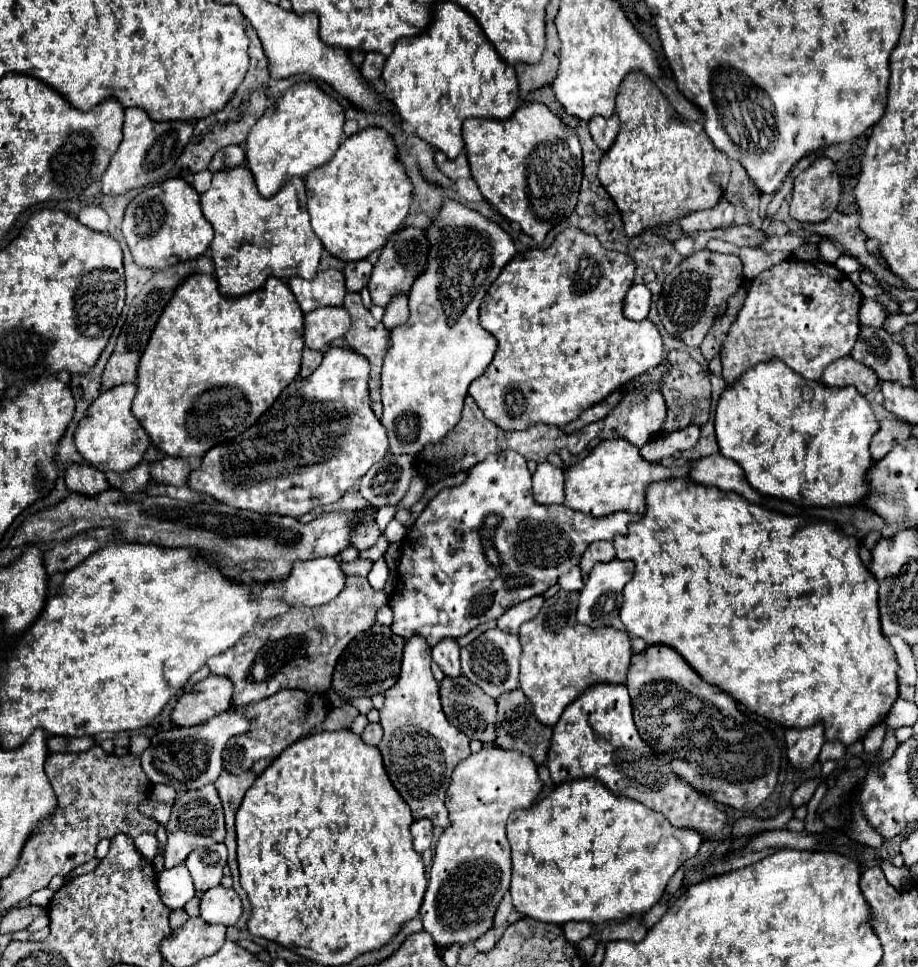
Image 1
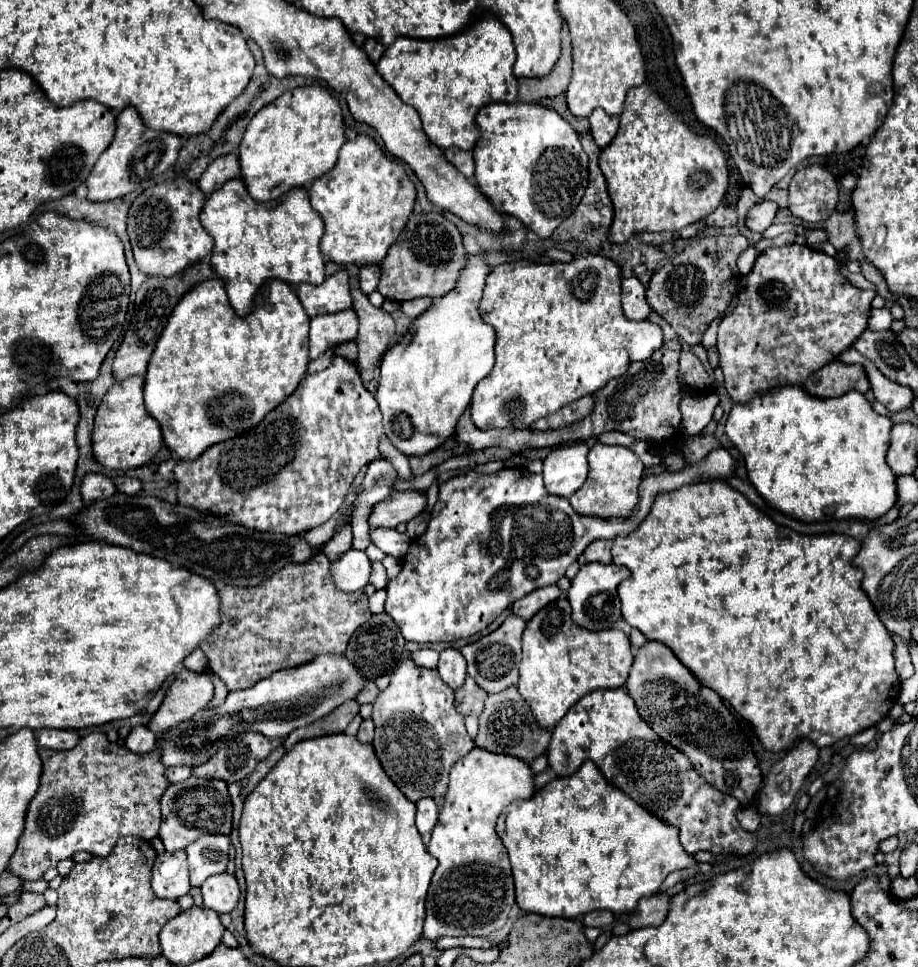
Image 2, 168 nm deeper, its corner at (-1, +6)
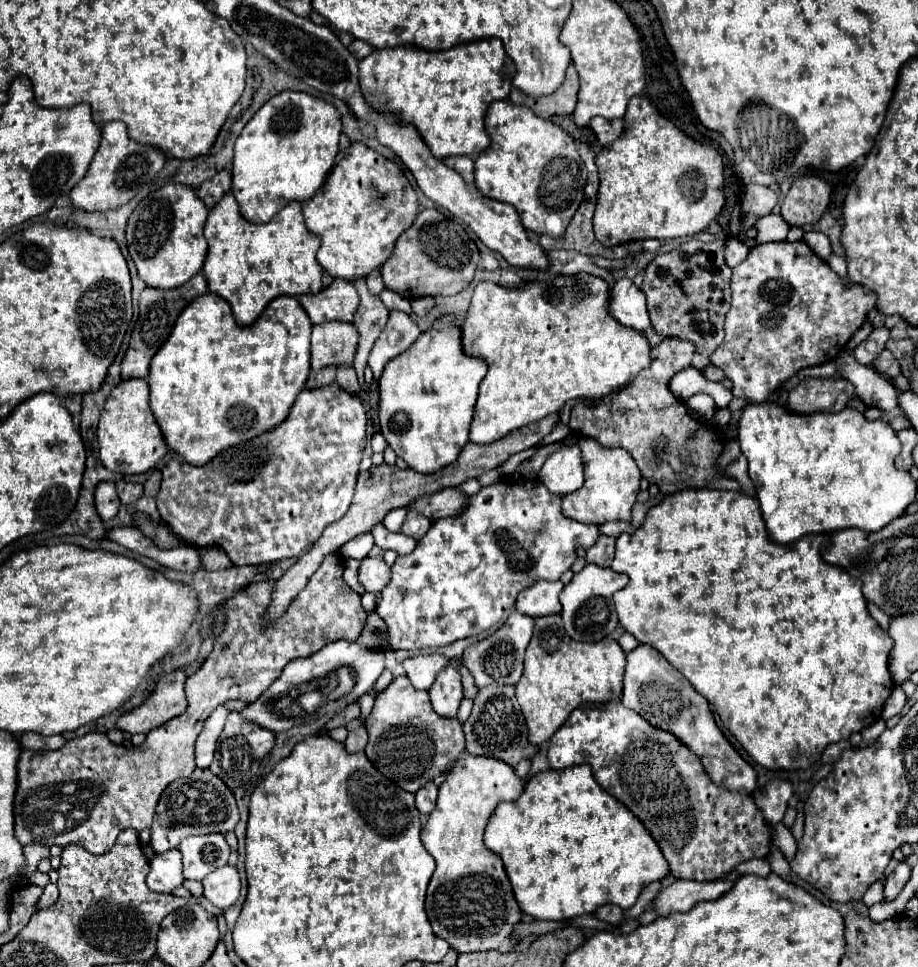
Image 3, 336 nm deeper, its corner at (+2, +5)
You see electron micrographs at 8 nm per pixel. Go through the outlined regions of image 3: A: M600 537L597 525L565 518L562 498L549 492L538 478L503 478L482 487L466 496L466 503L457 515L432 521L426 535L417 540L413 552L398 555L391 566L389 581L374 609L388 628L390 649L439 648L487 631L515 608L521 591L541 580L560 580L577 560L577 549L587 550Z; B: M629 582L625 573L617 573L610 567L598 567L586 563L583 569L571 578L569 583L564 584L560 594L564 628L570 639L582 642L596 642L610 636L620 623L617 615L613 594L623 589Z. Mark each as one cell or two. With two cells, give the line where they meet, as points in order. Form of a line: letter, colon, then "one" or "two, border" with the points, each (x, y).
A: one
B: one

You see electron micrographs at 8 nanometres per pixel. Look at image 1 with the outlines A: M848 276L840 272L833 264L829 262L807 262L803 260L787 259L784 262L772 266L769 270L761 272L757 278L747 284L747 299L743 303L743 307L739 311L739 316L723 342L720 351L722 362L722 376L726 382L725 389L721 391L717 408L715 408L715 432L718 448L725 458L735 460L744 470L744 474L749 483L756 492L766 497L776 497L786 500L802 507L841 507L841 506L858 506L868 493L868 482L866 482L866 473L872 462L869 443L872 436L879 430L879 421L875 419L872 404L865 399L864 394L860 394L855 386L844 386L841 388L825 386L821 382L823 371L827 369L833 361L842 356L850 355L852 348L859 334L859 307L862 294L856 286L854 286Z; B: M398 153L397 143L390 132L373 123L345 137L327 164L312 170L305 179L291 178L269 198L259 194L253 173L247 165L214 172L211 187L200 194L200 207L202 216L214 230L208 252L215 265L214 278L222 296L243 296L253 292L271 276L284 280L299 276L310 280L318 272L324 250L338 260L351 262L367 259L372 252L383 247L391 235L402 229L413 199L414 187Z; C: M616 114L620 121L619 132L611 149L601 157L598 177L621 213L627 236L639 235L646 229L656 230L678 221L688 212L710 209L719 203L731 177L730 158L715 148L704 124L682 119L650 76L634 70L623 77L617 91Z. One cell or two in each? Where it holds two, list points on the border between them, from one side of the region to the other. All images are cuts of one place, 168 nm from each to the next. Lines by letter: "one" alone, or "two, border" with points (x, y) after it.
A: two, border (819, 381), (806, 379), (778, 357), (772, 357), (752, 365), (726, 385)
B: two, border (304, 179), (306, 208), (309, 214), (310, 225), (325, 249)
C: one

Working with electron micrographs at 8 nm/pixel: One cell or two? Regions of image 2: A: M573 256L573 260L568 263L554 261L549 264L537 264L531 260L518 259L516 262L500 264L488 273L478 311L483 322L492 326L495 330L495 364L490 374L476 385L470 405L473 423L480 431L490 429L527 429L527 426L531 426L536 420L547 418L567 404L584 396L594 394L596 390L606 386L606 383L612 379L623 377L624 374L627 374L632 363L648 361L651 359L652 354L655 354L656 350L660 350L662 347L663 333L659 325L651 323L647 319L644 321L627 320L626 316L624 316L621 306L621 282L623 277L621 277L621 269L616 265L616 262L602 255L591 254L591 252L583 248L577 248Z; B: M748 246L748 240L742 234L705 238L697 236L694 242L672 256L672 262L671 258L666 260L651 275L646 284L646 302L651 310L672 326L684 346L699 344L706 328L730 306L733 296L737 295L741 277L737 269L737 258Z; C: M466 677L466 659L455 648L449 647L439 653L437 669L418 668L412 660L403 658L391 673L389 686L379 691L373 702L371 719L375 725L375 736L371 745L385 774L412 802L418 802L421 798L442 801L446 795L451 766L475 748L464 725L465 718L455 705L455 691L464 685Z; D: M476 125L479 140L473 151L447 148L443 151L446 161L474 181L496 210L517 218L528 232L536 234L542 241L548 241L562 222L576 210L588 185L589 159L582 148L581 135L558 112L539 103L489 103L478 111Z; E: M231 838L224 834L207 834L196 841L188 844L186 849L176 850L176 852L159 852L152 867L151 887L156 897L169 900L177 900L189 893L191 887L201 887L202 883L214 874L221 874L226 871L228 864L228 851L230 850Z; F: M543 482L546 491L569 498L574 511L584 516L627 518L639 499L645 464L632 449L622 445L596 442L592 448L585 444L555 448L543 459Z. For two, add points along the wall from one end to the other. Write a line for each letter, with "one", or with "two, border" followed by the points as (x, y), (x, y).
A: one
B: one
C: two, border (437, 669), (436, 671), (441, 680), (454, 691)
D: two, border (473, 151), (474, 166), (474, 180)
E: two, border (185, 849), (188, 881), (191, 886)
F: two, border (589, 449), (586, 457), (588, 465), (586, 479), (569, 497)

